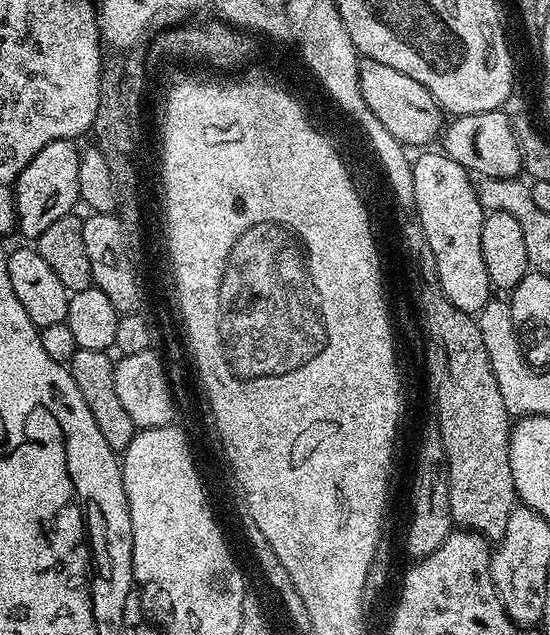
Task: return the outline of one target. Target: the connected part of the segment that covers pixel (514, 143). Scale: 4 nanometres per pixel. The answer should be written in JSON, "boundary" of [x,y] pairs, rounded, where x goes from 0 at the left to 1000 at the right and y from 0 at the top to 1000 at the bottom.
{"boundary":[[[913,172],[825,184],[820,192],[820,197],[816,192],[800,211],[802,239],[836,257],[856,274],[871,280],[924,282],[942,279],[951,271],[949,233],[931,206],[924,181]]]}

